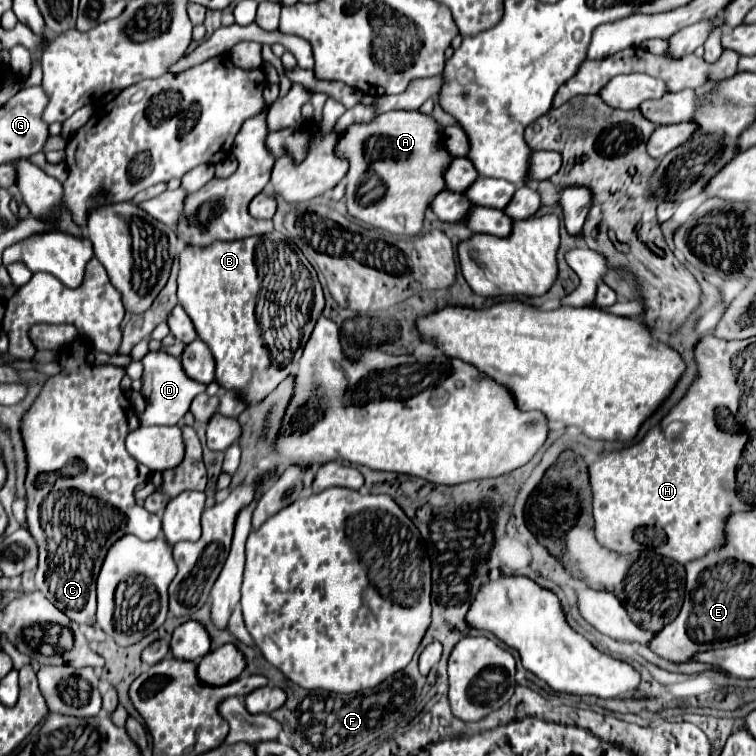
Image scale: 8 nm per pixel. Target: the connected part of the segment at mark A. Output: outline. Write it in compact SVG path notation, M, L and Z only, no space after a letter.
M389 111L371 123L351 125L341 133L341 153L349 159L347 209L349 215L383 231L401 237L423 233L425 211L433 197L447 189L445 169L453 157L443 147L443 127L421 111Z

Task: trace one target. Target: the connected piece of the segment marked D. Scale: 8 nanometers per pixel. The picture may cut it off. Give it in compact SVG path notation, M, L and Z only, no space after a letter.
M149 351L143 359L143 377L141 393L147 401L147 409L141 415L141 425L179 425L183 415L189 411L189 405L195 395L203 393L207 385L193 381L181 367L181 361L165 351Z

